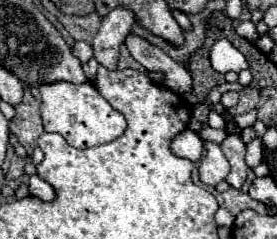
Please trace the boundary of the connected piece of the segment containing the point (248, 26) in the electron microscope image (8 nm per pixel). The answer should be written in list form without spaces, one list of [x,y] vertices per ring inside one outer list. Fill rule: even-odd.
[[[243,21],[243,23],[239,23],[239,25],[235,27],[235,31],[237,31],[239,37],[243,37],[243,39],[247,39],[247,41],[255,41],[255,39],[257,39],[255,23],[253,23],[253,21]]]

